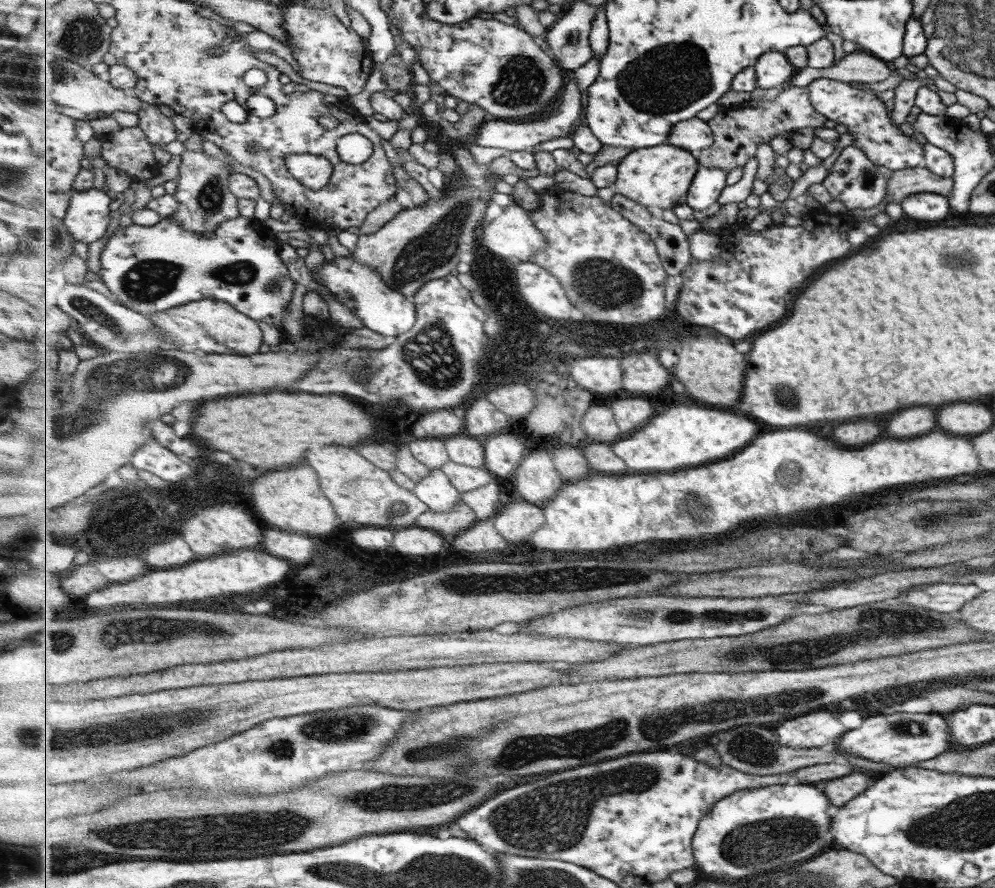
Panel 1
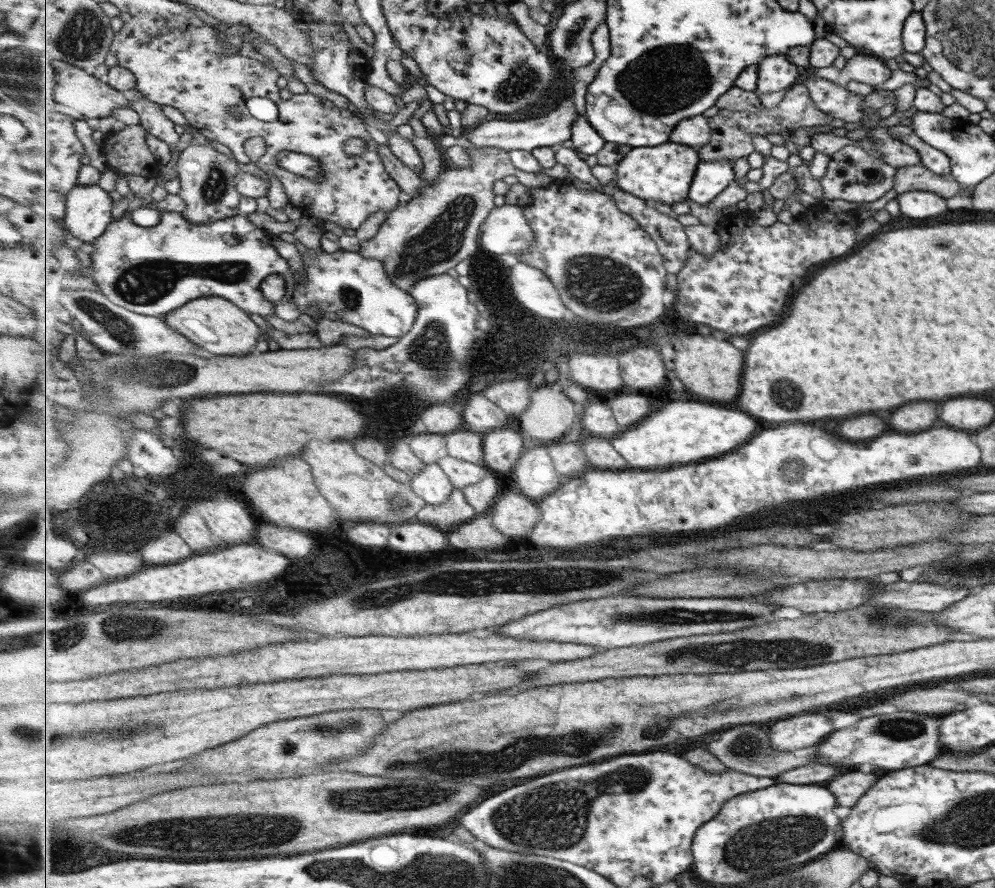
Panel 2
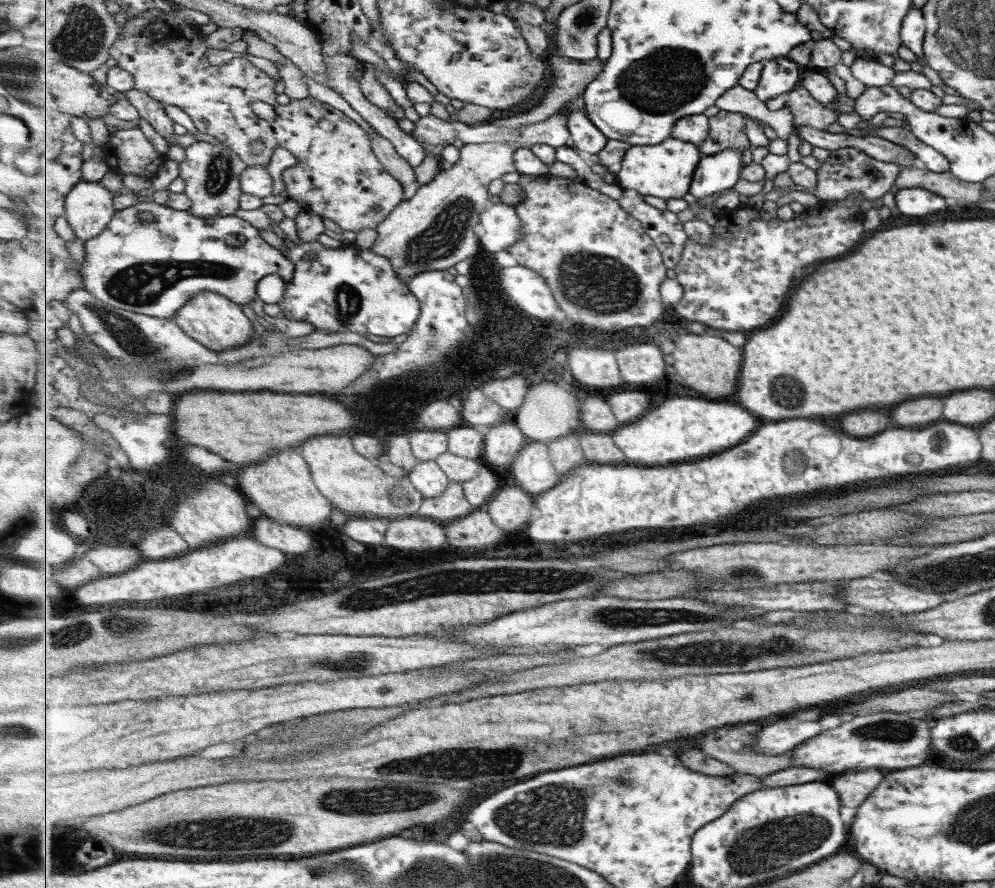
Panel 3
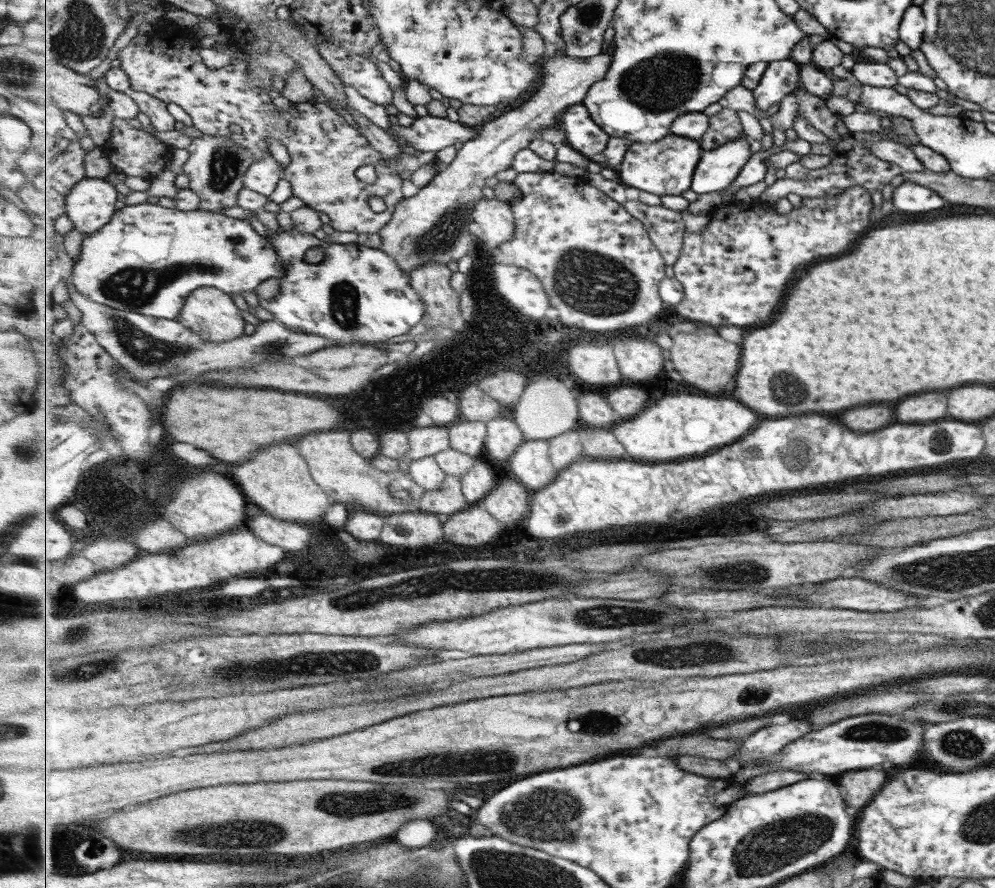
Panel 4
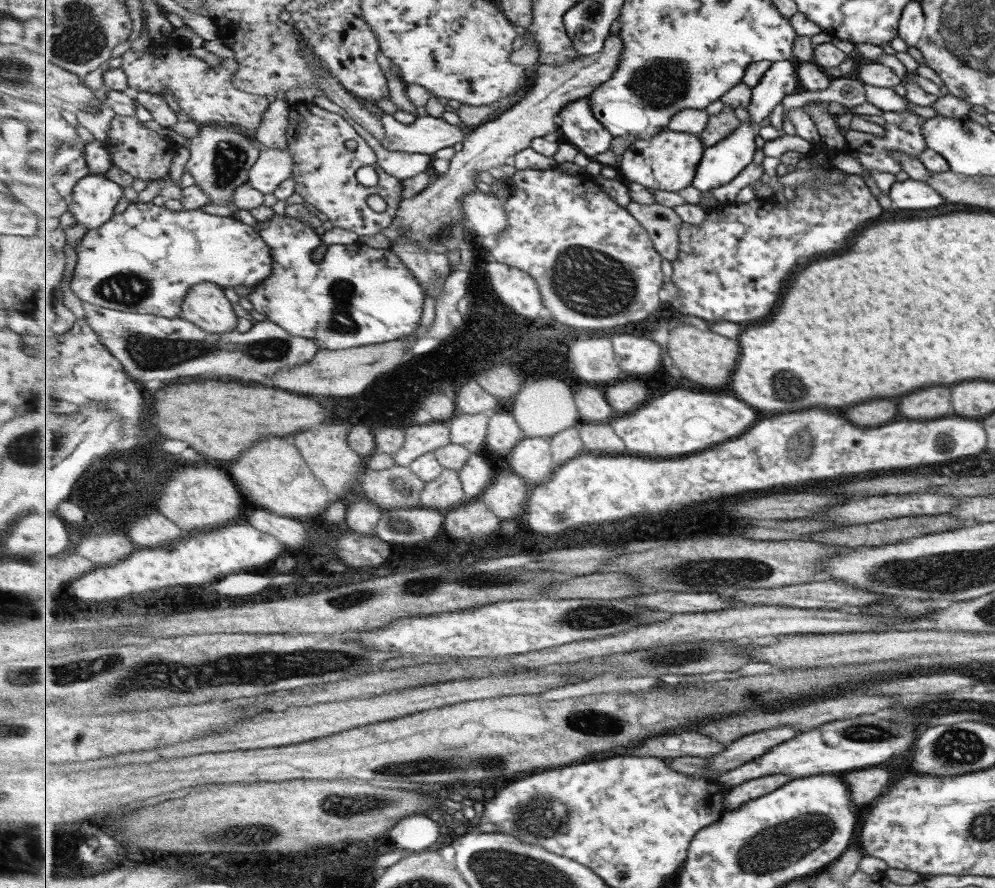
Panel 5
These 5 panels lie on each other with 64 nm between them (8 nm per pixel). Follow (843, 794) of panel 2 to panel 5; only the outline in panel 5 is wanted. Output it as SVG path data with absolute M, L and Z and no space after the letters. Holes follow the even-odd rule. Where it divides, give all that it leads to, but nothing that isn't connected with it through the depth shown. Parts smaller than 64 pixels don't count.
M867 767L864 769L855 769L845 772L847 775L846 784L851 784L851 790L855 792L855 804L865 806L869 802L873 802L873 798L881 796L885 792L885 788L891 784L891 776L885 768Z

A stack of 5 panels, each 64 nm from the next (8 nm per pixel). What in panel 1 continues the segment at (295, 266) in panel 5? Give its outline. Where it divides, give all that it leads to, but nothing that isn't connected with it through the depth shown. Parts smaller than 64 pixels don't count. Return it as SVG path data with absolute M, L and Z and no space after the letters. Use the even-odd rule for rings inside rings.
M352 255L348 257L334 257L333 262L324 262L318 272L322 284L328 288L330 294L347 308L349 308L358 318L362 320L362 324L379 334L384 335L386 338L396 338L399 335L409 332L418 319L418 310L413 298L405 296L397 289L391 288L382 274L378 274L378 270L373 266L365 266Z

